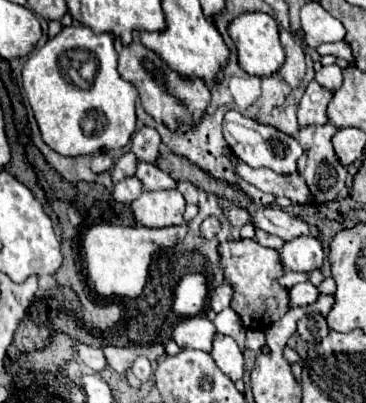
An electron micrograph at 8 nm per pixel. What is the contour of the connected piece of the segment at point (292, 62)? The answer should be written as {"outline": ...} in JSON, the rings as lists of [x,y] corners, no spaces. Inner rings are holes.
{"outline":[[[280,30],[280,40],[282,46],[286,50],[286,60],[282,64],[282,68],[278,70],[278,74],[290,84],[290,86],[298,86],[300,80],[306,74],[306,62],[304,62],[304,52],[300,48],[300,44],[296,42],[296,38],[292,36],[292,32],[288,30]]]}

